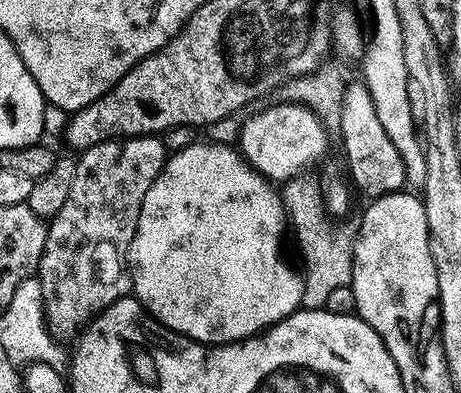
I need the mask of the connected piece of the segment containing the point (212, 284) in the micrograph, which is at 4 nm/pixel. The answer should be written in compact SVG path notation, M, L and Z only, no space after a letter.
M196 142L193 146L184 146L176 155L169 153L162 172L150 184L150 192L146 192L146 200L142 200L142 212L138 216L138 228L134 232L134 240L128 249L127 273L130 275L130 290L135 301L155 318L159 325L170 328L187 338L205 344L223 344L226 342L243 342L245 338L261 333L262 328L273 326L282 318L289 318L293 310L301 309L299 277L292 278L292 270L288 262L280 255L276 245L286 238L286 215L281 191L268 190L269 183L262 180L261 175L248 163L239 149L227 150L229 147L222 142Z

